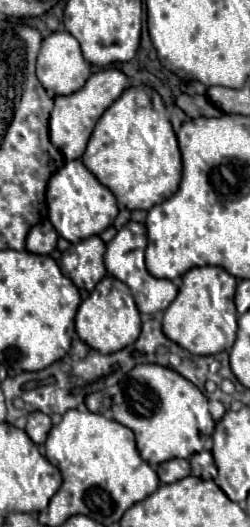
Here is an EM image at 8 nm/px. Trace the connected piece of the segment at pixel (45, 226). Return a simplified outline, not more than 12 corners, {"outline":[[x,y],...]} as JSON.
{"outline":[[48,220],[30,230],[26,250],[50,255],[58,232]]}

